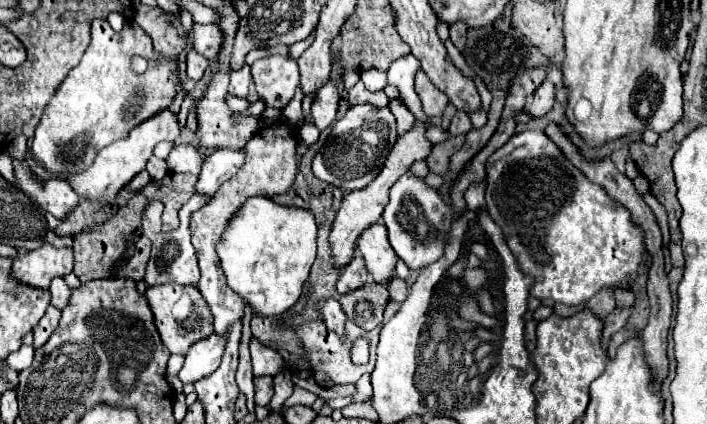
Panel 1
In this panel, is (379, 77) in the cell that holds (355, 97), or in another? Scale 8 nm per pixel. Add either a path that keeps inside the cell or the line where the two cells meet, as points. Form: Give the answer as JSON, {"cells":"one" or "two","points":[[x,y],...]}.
{"cells":"two","points":[[360,79],[361,82],[363,82],[363,84],[365,85],[365,88],[369,90],[369,92],[380,93],[384,91]]}

